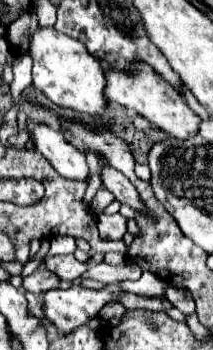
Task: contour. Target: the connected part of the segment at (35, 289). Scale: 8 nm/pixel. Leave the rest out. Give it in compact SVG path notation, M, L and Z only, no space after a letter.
M39 268L33 274L29 274L27 278L23 278L23 286L21 288L25 292L31 292L31 294L43 294L47 290L57 288L57 284L59 284L59 278L55 274L47 272L45 268Z

